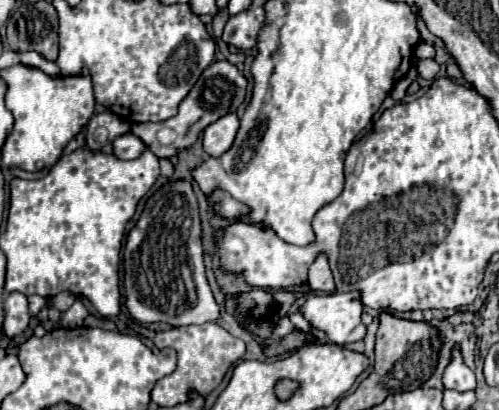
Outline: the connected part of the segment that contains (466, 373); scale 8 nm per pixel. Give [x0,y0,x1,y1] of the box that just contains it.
[442,348,476,392]

